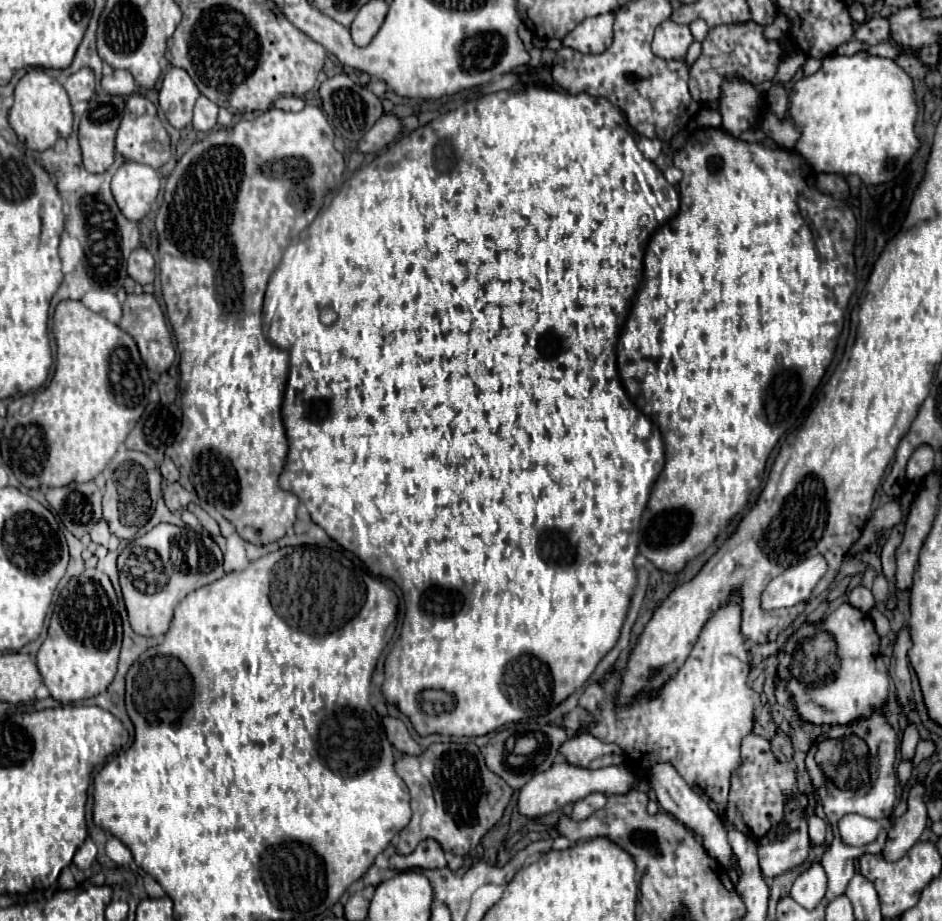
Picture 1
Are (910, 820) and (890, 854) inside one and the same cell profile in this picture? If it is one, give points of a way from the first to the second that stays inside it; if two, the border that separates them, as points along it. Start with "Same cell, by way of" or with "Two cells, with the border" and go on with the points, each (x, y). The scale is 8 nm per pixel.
Same cell, by way of (902, 837)

